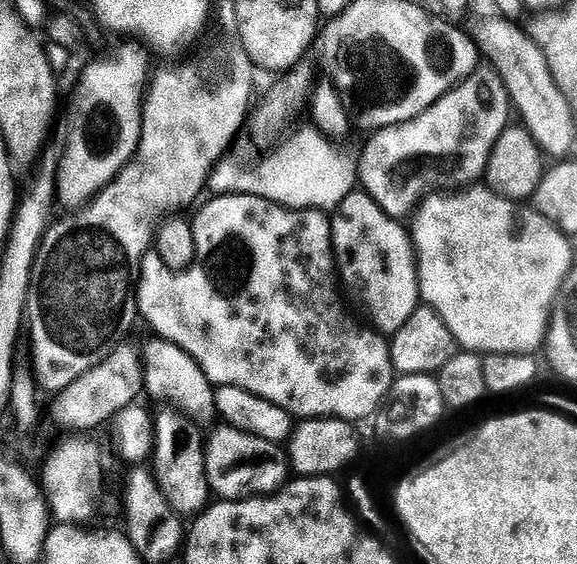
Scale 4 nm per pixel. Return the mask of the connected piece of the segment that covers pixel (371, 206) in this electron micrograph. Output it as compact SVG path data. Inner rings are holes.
M363 190L350 193L344 203L338 205L331 218L331 241L334 247L335 266L341 284L366 307L371 324L384 335L393 335L408 321L420 305L416 256L412 253L409 232L395 218L387 216L381 207Z

